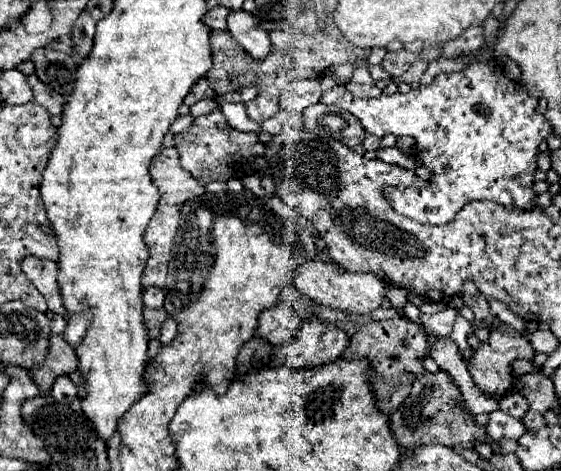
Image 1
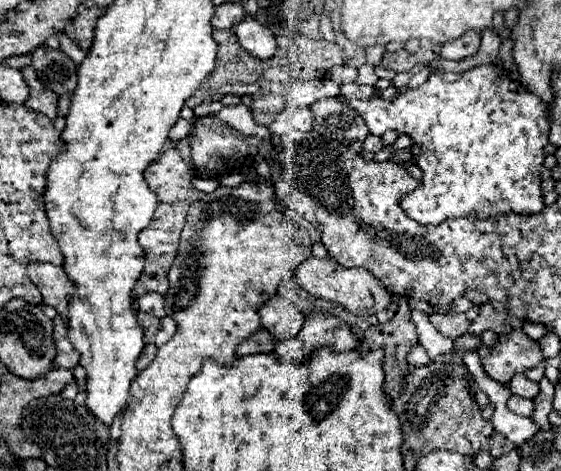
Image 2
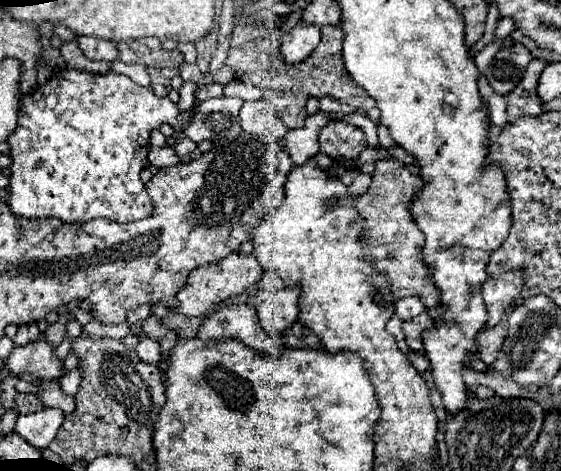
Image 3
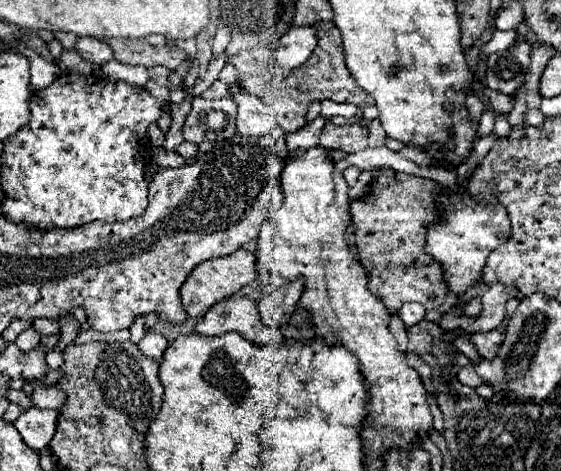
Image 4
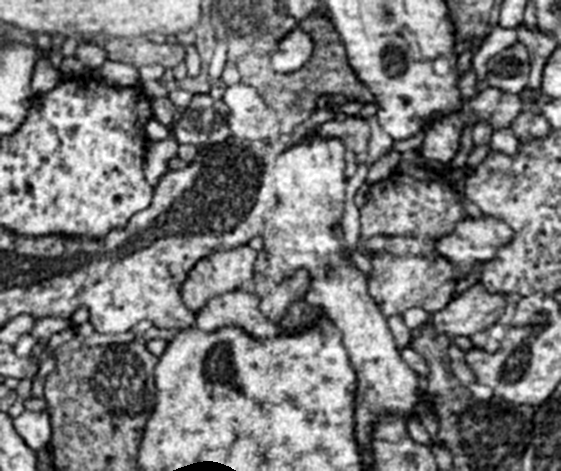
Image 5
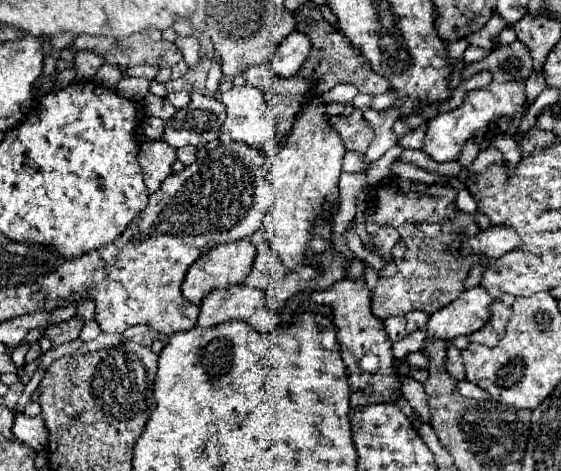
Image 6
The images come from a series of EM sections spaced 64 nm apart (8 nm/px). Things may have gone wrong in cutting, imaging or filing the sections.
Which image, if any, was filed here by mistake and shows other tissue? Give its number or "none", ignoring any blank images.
none

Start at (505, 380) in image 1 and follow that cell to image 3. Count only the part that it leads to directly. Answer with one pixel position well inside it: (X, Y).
(39, 357)

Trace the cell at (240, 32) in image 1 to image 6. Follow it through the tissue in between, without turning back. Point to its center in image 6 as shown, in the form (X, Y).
(287, 62)

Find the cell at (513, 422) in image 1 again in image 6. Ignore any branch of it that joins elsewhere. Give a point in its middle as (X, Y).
(32, 432)

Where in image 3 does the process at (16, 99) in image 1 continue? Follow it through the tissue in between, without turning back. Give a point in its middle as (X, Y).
(553, 81)

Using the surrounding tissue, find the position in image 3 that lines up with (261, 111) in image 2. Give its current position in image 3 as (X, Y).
(299, 111)

